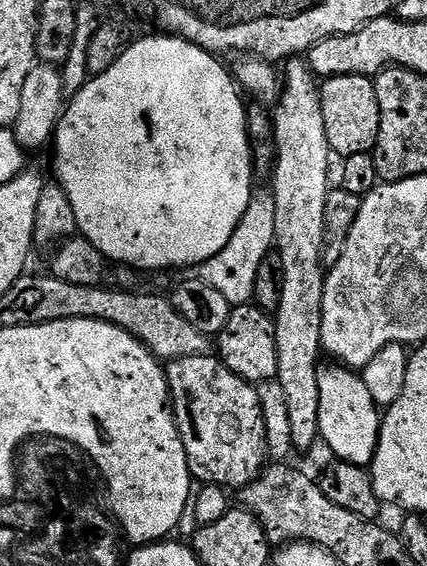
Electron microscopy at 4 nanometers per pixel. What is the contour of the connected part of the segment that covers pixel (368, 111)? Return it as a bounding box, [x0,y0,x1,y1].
[319,75,381,156]

